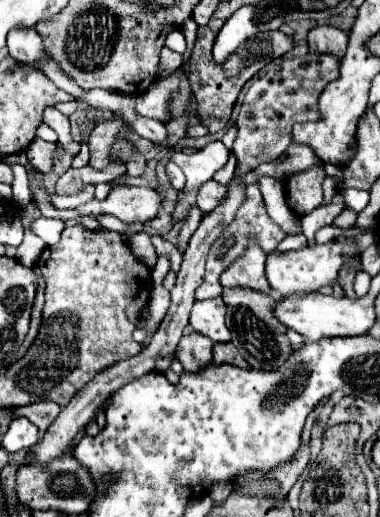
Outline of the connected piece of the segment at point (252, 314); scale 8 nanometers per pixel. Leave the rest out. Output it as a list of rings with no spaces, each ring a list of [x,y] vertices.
[[[225,287],[223,289],[223,301],[227,305],[225,323],[231,331],[233,345],[241,351],[249,367],[253,369],[279,369],[283,361],[287,359],[287,353],[291,351],[291,343],[285,335],[287,327],[279,321],[275,321],[271,313],[271,305],[275,305],[275,297],[249,289],[249,287]]]

